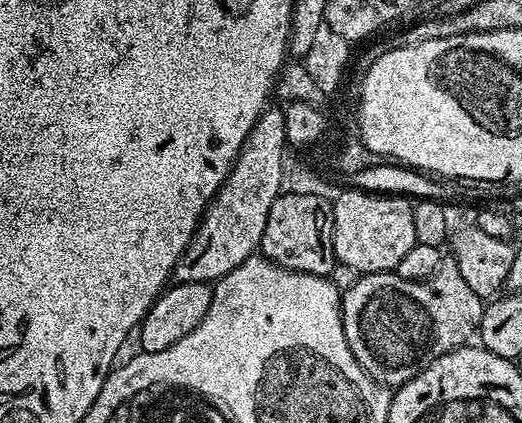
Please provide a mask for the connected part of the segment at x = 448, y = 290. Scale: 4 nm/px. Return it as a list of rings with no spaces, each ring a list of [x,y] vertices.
[[[444,257],[439,261],[429,279],[405,279],[394,271],[359,274],[356,285],[341,292],[340,298],[344,337],[352,349],[352,357],[356,357],[366,375],[387,389],[402,387],[421,373],[433,359],[467,346],[478,334],[484,306],[484,300],[472,293],[472,289],[468,289],[468,281],[460,277],[460,269],[452,257]]]

